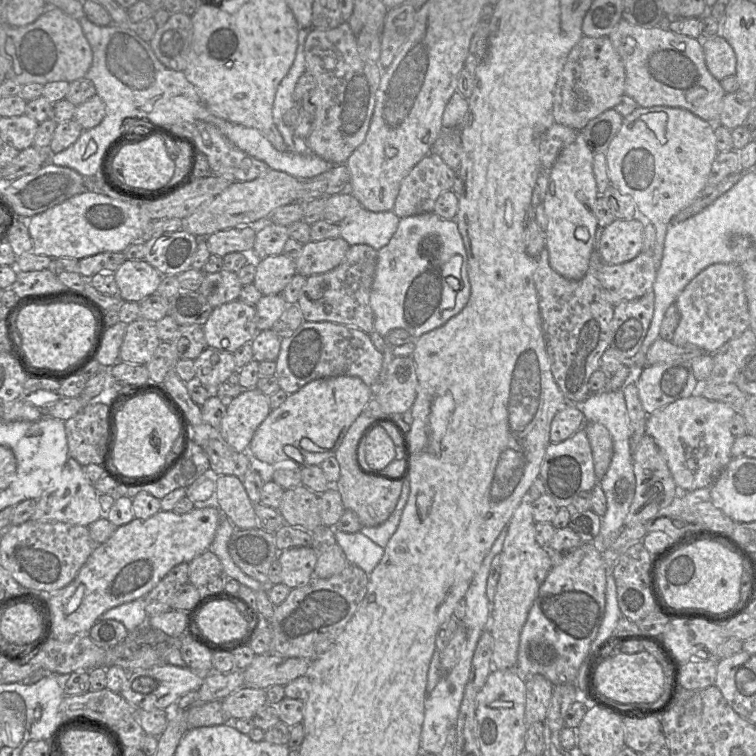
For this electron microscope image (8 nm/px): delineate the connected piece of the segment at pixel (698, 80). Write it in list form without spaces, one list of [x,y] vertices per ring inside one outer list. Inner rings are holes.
[[[624,18],[608,37],[625,68],[625,95],[633,98],[638,107],[685,108],[705,121],[718,124],[726,93],[706,66],[702,39],[659,27],[644,28]]]

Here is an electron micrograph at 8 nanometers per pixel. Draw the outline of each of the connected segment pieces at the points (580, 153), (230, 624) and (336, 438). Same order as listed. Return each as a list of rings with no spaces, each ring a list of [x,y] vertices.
[[[579,131],[575,140],[561,151],[550,170],[549,185],[543,200],[550,265],[570,280],[582,279],[587,273],[599,227],[594,214],[594,205],[600,196],[593,171],[594,155]]]
[[[225,600],[210,601],[200,606],[190,618],[191,630],[210,644],[242,637],[246,620],[236,606]]]
[[[338,375],[310,381],[272,410],[255,431],[248,453],[275,464],[292,460],[302,466],[320,465],[334,456],[348,429],[374,397],[374,389],[360,378]]]

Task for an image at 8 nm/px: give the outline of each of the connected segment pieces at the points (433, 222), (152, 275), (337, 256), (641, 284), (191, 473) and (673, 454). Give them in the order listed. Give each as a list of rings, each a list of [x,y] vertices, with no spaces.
[[[433,212],[400,219],[389,243],[378,250],[375,278],[370,295],[374,314],[374,330],[383,337],[393,329],[405,329],[412,339],[444,325],[460,313],[471,295],[468,257],[455,219],[444,219]]]
[[[126,260],[114,273],[118,296],[124,302],[140,302],[154,294],[163,278],[145,260]]]
[[[343,238],[310,241],[294,260],[297,274],[309,277],[336,268],[345,258],[350,245]]]
[[[653,251],[640,252],[631,261],[619,265],[602,263],[598,278],[606,290],[606,299],[617,306],[652,291],[658,268]]]
[[[196,443],[183,445],[179,460],[154,484],[128,488],[127,497],[135,497],[139,492],[147,492],[161,500],[179,488],[190,487],[200,476],[210,469],[206,452]]]
[[[700,394],[677,400],[650,414],[646,423],[646,434],[650,435],[664,455],[670,473],[681,492],[710,488],[732,460],[731,447],[735,437],[731,433],[731,421],[738,413],[728,404],[711,401]]]

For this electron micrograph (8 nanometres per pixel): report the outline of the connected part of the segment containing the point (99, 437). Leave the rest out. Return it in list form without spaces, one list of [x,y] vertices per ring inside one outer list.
[[[105,399],[92,401],[65,421],[69,456],[82,466],[101,462],[107,440],[107,410]]]

